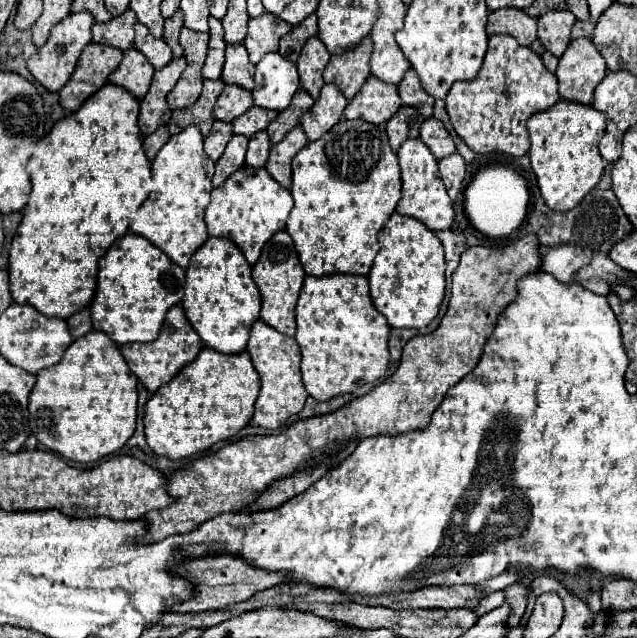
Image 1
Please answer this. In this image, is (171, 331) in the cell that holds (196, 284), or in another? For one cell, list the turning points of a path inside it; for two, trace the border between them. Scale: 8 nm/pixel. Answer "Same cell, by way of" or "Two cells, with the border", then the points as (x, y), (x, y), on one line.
Two cells, with the border (181, 304), (189, 323), (199, 334), (204, 346)

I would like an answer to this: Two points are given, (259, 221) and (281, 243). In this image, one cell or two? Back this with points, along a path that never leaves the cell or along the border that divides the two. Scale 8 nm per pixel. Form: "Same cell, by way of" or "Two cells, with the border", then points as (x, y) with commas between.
Two cells, with the border (252, 266), (259, 260), (265, 243), (271, 237), (274, 237), (275, 233), (286, 230)

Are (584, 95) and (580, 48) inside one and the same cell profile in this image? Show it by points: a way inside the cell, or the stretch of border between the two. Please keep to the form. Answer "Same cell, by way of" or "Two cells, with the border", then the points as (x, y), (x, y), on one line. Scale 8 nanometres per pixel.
Same cell, by way of (580, 92)

